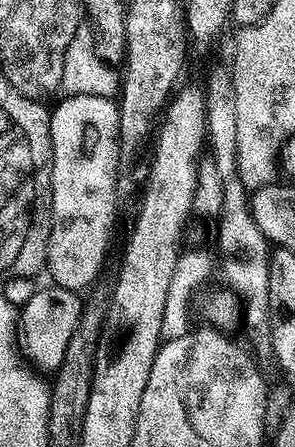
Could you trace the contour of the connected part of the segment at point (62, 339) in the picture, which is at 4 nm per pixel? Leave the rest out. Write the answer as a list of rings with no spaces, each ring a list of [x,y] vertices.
[[[48,285],[40,286],[25,301],[25,305],[17,311],[17,346],[20,356],[36,372],[47,371],[54,373],[65,357],[65,349],[69,349],[69,337],[73,337],[77,316],[83,311],[80,296],[74,291]]]

